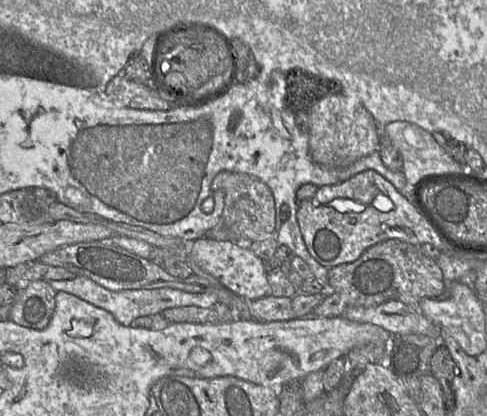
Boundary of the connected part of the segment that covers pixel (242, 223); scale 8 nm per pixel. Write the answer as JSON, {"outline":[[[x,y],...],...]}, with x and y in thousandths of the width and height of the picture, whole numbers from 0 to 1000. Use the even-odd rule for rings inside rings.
{"outline":[[[456,411],[437,430],[433,452],[437,459],[460,459],[460,502],[454,536],[480,560],[480,577],[491,572],[499,584],[515,584],[563,567],[567,543],[565,486],[554,452],[544,440],[509,418]]]}

